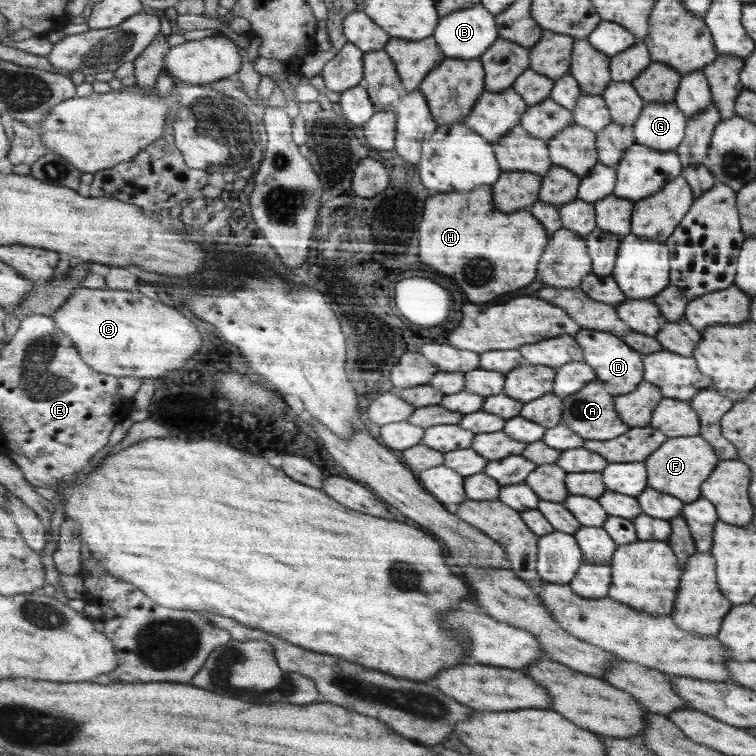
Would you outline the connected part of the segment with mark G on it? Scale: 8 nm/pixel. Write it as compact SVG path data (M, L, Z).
M646 103L639 120L631 127L636 142L658 151L675 151L685 138L688 118L675 103Z

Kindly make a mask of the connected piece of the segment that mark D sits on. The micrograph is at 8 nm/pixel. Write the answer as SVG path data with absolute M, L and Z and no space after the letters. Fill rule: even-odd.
M584 329L577 332L578 344L582 344L582 352L586 352L586 364L590 364L590 368L594 368L594 372L598 372L597 380L604 384L605 388L613 396L626 395L636 388L636 384L640 384L645 380L644 356L638 354L637 349L630 348L621 337L614 336L609 332L597 331L594 329Z

